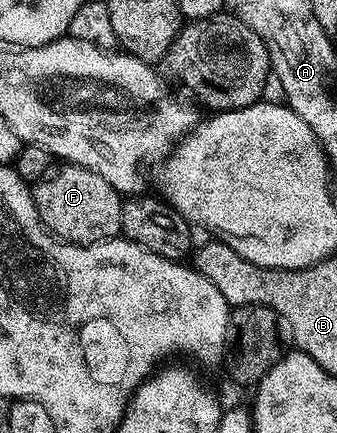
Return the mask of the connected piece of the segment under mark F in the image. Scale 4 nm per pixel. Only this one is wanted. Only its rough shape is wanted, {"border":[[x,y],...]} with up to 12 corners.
{"border":[[65,163],[32,186],[42,225],[70,245],[120,238],[122,194]]}

